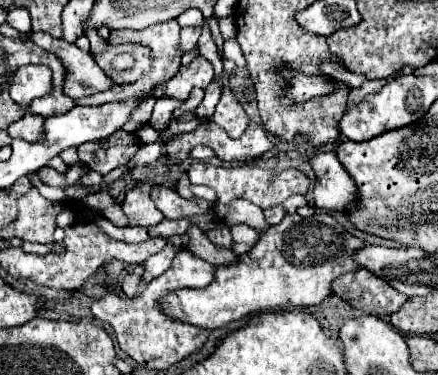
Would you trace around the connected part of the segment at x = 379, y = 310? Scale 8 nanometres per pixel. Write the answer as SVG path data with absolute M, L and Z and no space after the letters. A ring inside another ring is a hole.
M366 268L336 278L332 282L332 294L346 300L352 308L376 316L390 316L406 302L404 294L370 274Z

